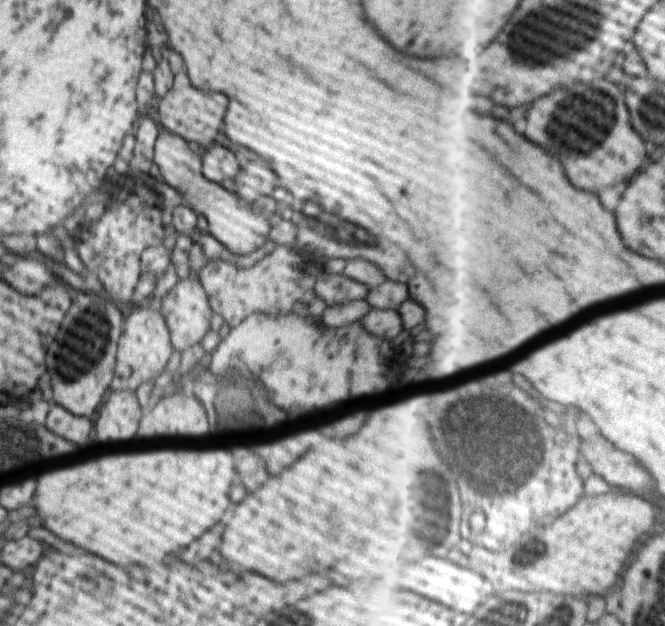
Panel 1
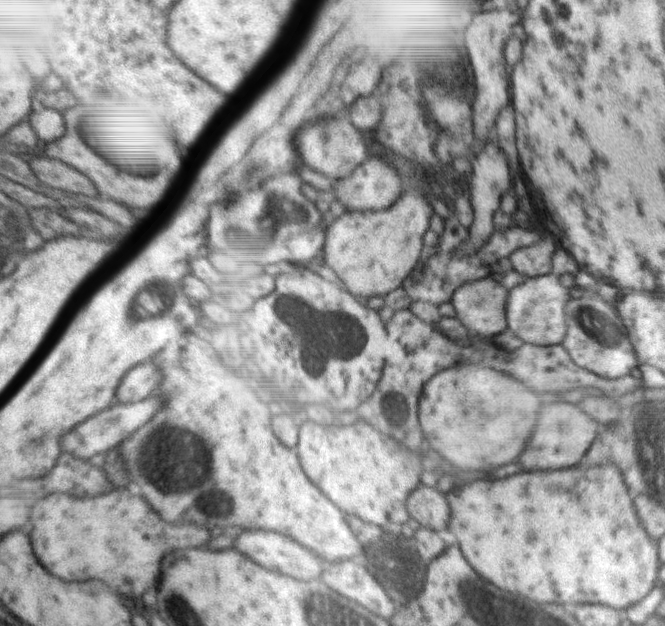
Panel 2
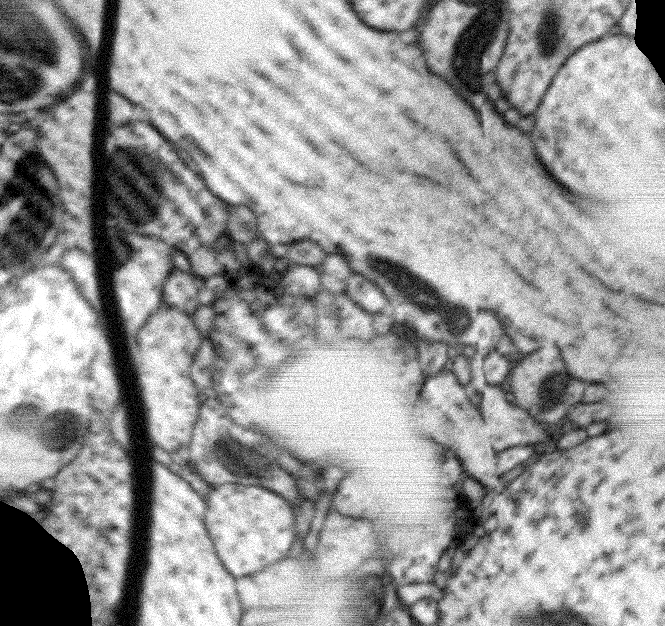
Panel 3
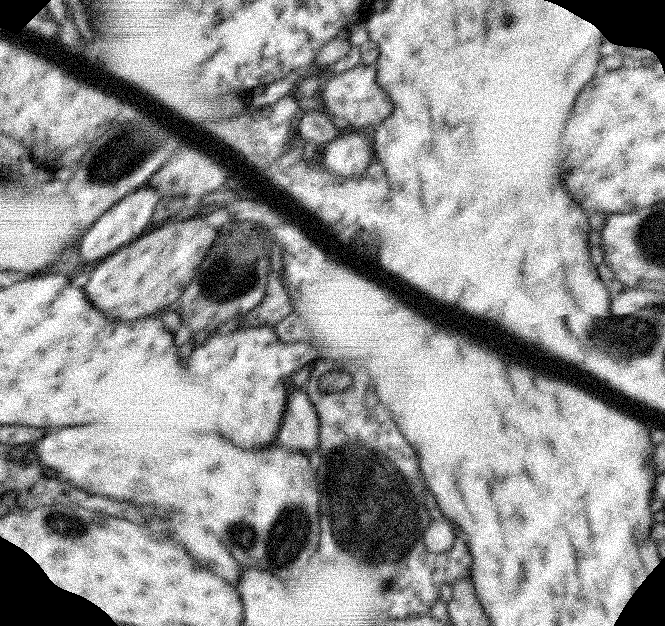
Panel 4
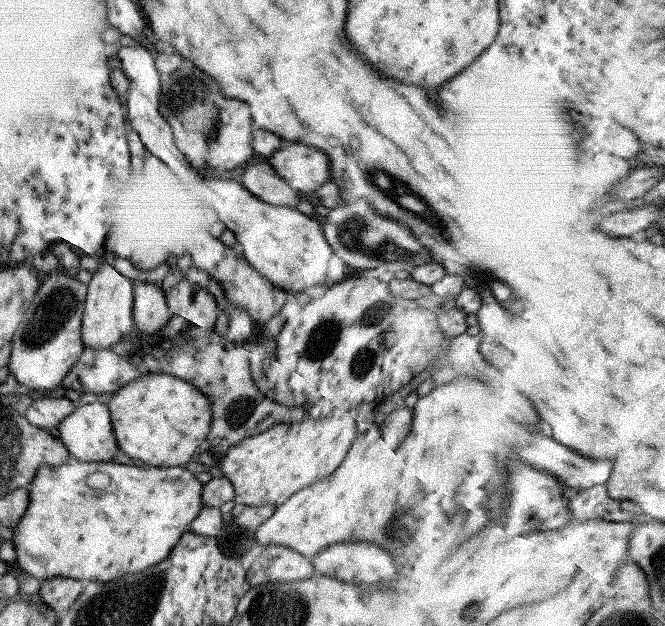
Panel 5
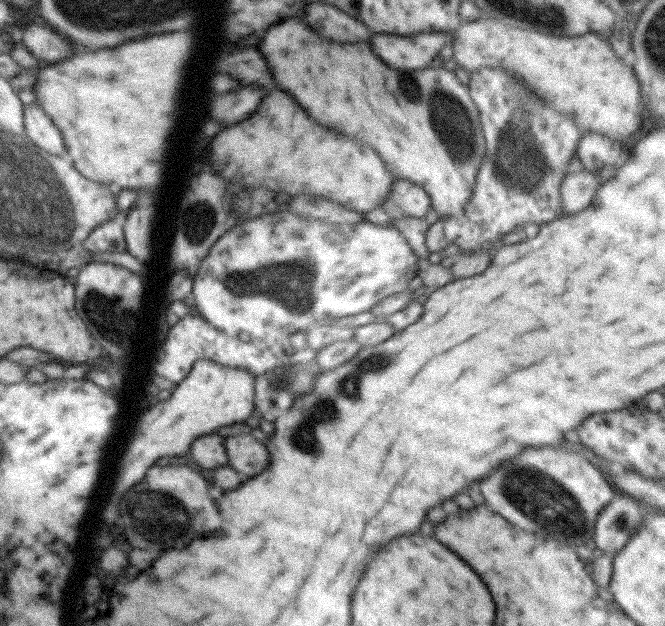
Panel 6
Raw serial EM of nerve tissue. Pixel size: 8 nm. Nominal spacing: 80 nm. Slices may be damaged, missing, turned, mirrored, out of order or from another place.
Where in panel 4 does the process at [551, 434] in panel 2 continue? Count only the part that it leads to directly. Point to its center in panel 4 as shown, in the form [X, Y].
[129, 218]

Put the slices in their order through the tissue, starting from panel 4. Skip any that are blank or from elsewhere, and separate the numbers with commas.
4, 1, 3, 6, 5, 2

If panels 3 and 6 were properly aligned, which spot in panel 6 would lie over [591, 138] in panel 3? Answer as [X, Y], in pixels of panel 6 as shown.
[413, 597]

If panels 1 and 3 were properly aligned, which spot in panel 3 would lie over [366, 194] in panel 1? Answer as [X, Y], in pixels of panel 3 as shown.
[451, 279]

